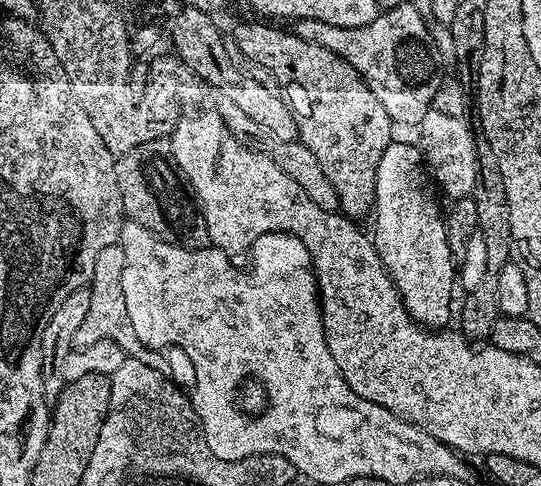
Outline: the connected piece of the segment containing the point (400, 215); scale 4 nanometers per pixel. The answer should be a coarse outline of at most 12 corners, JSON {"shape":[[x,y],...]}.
{"shape":[[420,147],[379,158],[371,239],[410,318],[448,325],[455,257]]}

